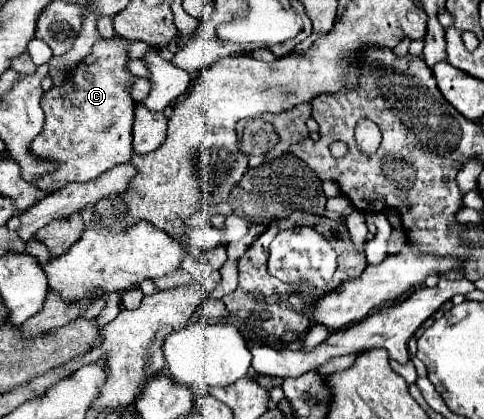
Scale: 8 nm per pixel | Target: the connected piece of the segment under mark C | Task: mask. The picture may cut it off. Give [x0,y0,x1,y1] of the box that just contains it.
[31,37,137,193]

